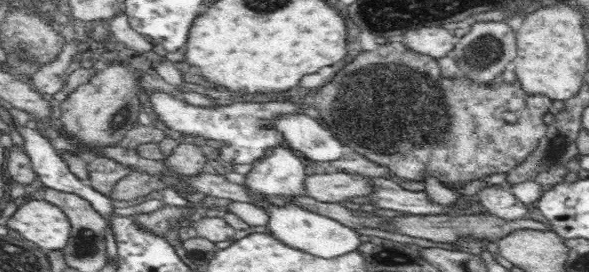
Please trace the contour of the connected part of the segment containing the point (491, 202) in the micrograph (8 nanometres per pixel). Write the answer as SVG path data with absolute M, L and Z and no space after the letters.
M488 185L476 193L487 213L502 219L524 219L528 207L518 201L508 189L498 185Z

